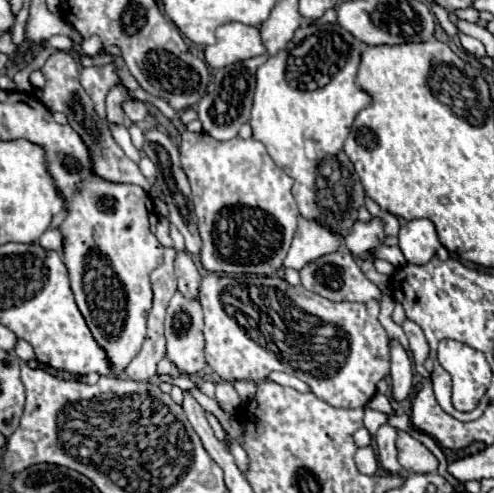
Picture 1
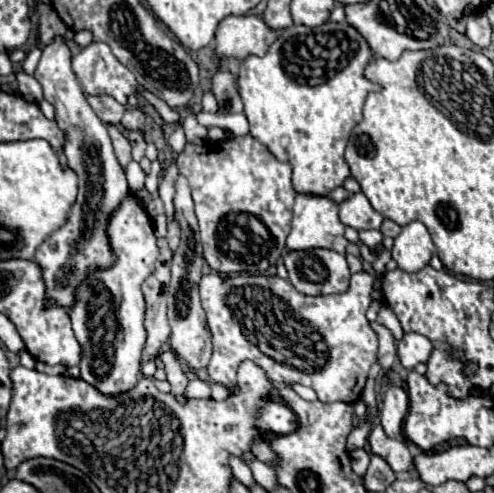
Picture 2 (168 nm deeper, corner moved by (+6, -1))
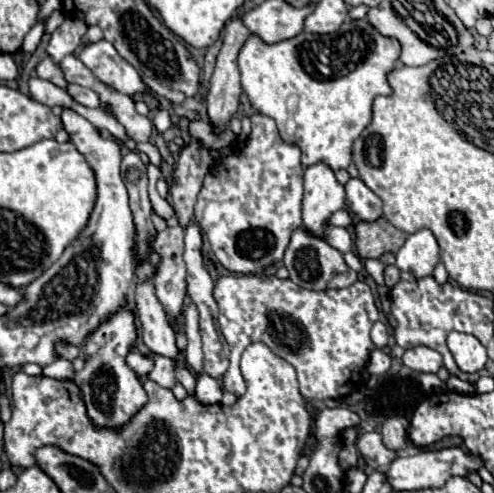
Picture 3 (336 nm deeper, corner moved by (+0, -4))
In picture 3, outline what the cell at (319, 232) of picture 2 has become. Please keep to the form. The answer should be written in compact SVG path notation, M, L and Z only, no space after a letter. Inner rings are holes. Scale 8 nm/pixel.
M323 163L305 169L305 197L303 197L303 225L317 237L323 237L323 227L331 213L345 207L345 189L335 179L331 167Z

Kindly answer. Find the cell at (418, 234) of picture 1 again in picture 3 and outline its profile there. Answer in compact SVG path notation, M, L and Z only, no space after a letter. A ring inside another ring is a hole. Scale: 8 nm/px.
M421 229L407 237L405 245L397 251L397 267L413 273L417 279L433 273L439 261L439 245L429 229Z

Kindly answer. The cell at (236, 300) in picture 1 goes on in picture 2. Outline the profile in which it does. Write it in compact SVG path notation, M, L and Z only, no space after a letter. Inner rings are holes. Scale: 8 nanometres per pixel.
M361 271L351 275L351 286L345 294L305 296L279 276L219 276L217 272L203 276L199 282L199 294L203 310L207 312L209 330L213 334L213 356L207 366L211 380L227 388L235 388L241 362L253 360L265 370L273 384L281 378L285 384L299 382L311 386L321 402L357 402L365 388L369 368L375 364L377 356L377 336L365 316L371 304L369 294L377 279L376 274Z

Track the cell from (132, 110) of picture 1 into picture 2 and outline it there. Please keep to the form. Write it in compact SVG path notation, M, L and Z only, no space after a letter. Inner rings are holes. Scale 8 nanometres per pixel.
M87 96L87 102L103 122L111 122L111 124L119 124L127 110L123 104L119 104L115 98L109 96Z

